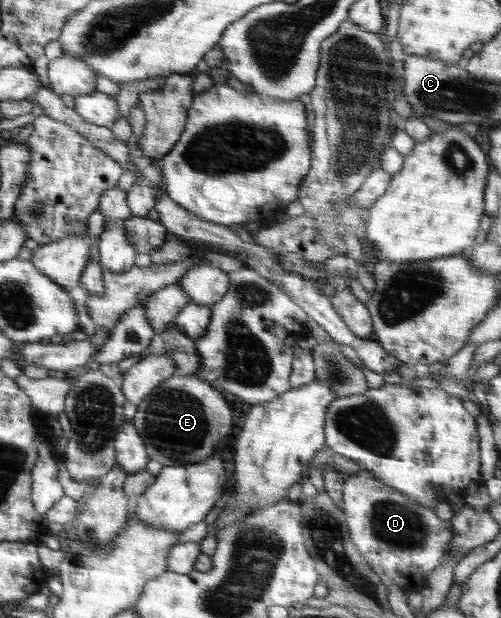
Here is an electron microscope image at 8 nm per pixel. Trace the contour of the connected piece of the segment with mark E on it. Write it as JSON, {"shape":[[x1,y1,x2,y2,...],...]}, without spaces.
{"shape":[[195,374,165,379,137,407,134,426,144,441,148,457,163,466,204,461,233,427,233,409,222,392]]}

